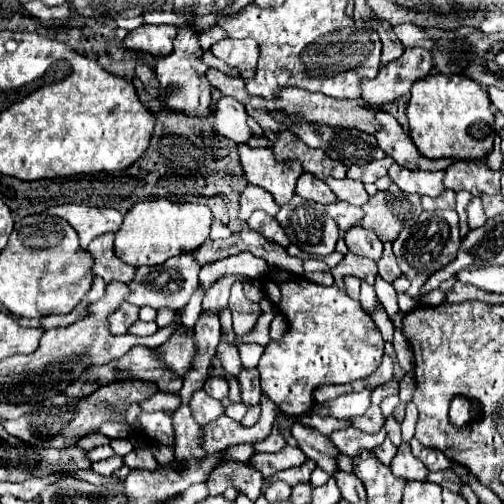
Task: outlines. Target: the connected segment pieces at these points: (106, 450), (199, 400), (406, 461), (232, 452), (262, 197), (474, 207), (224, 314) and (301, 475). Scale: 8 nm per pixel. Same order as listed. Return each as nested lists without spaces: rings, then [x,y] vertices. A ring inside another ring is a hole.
[[[110,445],[99,446],[87,453],[87,456],[92,464],[100,460],[107,459],[113,455],[114,452]]]
[[[197,390],[189,402],[193,418],[197,424],[205,426],[205,422],[213,422],[213,418],[219,418],[223,414],[223,404],[215,398],[211,398],[207,392]]]
[[[409,444],[399,446],[399,452],[395,454],[395,458],[391,462],[391,470],[393,470],[393,474],[397,474],[399,478],[405,478],[405,480],[427,480],[427,474],[429,474],[425,464],[421,460],[413,458]]]
[[[241,444],[241,446],[231,446],[225,450],[225,460],[243,460],[247,462],[249,458],[253,458],[255,448],[251,448],[249,444]]]
[[[247,184],[247,188],[241,194],[241,212],[239,212],[239,218],[247,220],[253,214],[253,210],[263,210],[269,216],[275,216],[279,206],[273,202],[273,196],[267,190],[261,190],[259,186]]]
[[[479,198],[471,200],[471,204],[467,206],[467,216],[469,216],[469,228],[477,228],[477,226],[481,226],[487,220]]]
[[[229,308],[219,310],[219,318],[221,318],[221,330],[227,334],[227,340],[233,344],[235,334],[233,334],[233,328],[231,328],[231,312],[229,312]]]
[[[307,458],[301,466],[289,468],[289,470],[283,470],[283,472],[277,472],[275,476],[267,478],[265,482],[267,482],[267,484],[273,484],[275,480],[283,480],[283,482],[295,486],[295,484],[299,484],[299,482],[309,482],[309,476],[311,476],[313,470],[315,470],[315,462],[313,462],[311,458]]]

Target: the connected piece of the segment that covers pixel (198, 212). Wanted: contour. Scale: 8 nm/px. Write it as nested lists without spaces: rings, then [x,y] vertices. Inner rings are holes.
[[[165,198],[137,202],[123,218],[119,232],[115,234],[115,254],[129,266],[157,266],[167,258],[197,250],[209,236],[213,222],[211,210],[191,202],[171,202]]]

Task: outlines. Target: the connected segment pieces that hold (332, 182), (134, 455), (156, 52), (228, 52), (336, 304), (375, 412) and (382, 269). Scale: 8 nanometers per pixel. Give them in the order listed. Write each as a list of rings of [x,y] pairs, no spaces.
[[[327,178],[325,182],[339,200],[345,200],[349,204],[363,206],[367,202],[367,198],[369,198],[369,194],[363,188],[363,182],[357,182],[357,180],[351,180],[351,178],[341,178],[341,180]]]
[[[133,448],[125,458],[125,464],[129,468],[141,468],[141,470],[155,470],[157,468],[157,460],[151,454],[151,448]]]
[[[143,24],[125,36],[123,46],[129,50],[139,50],[139,52],[151,54],[155,58],[161,58],[173,50],[175,36],[177,36],[175,26]]]
[[[221,40],[211,46],[213,56],[227,62],[231,68],[239,70],[239,76],[243,80],[253,80],[257,72],[257,60],[259,60],[259,48],[253,40]]]
[[[271,272],[265,292],[285,316],[289,328],[281,340],[271,340],[257,364],[263,394],[275,402],[281,414],[293,418],[313,410],[313,390],[321,384],[347,384],[373,374],[383,358],[383,338],[363,306],[337,286],[319,286],[307,278]]]
[[[371,404],[363,416],[353,416],[351,422],[363,432],[377,432],[385,426],[385,416],[381,414],[381,408],[377,404]]]
[[[391,242],[384,243],[383,258],[377,262],[377,266],[379,266],[379,274],[381,274],[381,278],[387,280],[387,282],[393,282],[393,280],[401,274],[399,266],[397,266],[396,257],[392,251]]]

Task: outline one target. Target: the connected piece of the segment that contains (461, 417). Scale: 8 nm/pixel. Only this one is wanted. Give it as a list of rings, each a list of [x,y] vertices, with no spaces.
[[[455,396],[451,400],[451,408],[449,408],[449,420],[455,424],[455,426],[465,426],[471,416],[469,416],[469,400],[465,400],[463,396]]]

